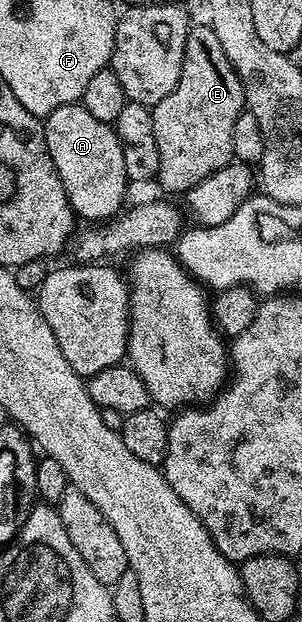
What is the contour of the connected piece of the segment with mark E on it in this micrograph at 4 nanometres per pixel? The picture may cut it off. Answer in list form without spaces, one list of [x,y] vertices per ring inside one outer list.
[[[194,25],[184,47],[180,83],[176,83],[172,95],[164,95],[164,99],[160,99],[160,103],[152,107],[152,131],[156,134],[156,147],[160,151],[157,184],[162,184],[170,193],[184,195],[189,189],[196,187],[196,183],[208,179],[216,171],[231,164],[234,156],[232,126],[244,112],[245,104],[241,81],[216,39],[216,33],[206,25]]]

